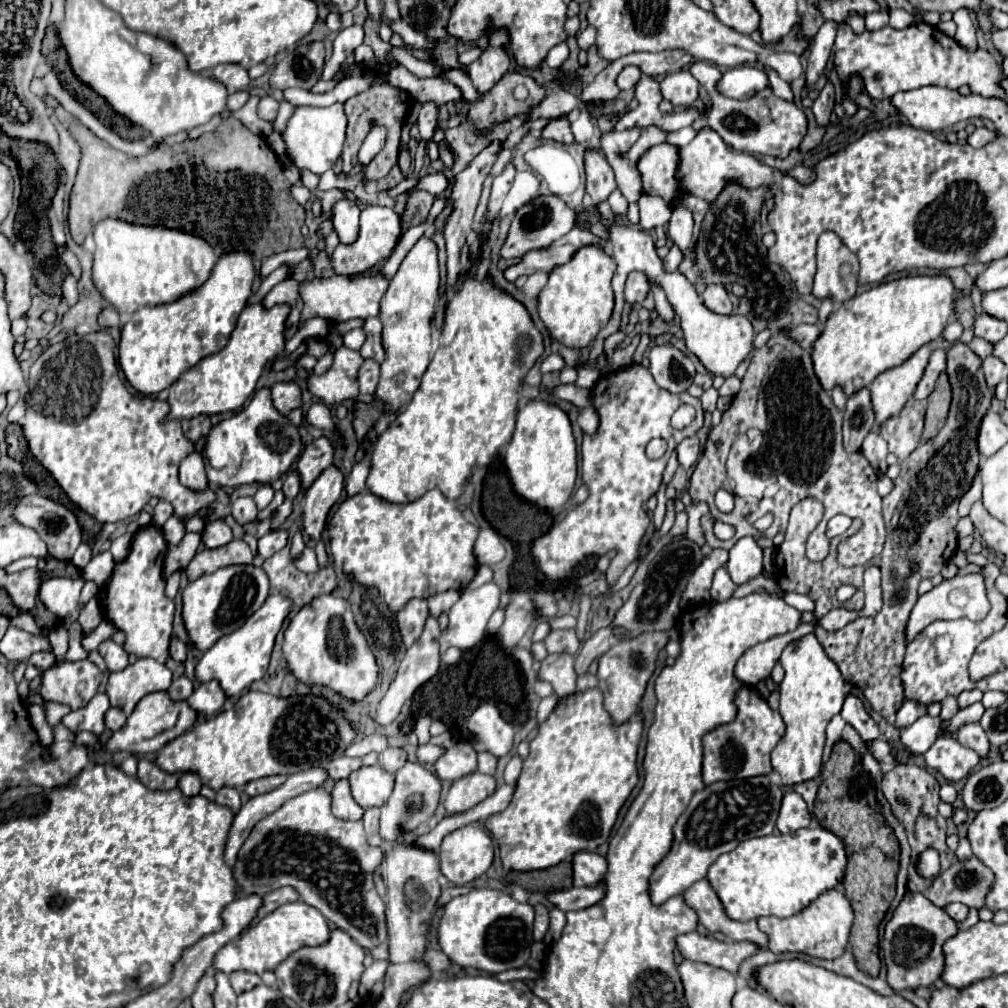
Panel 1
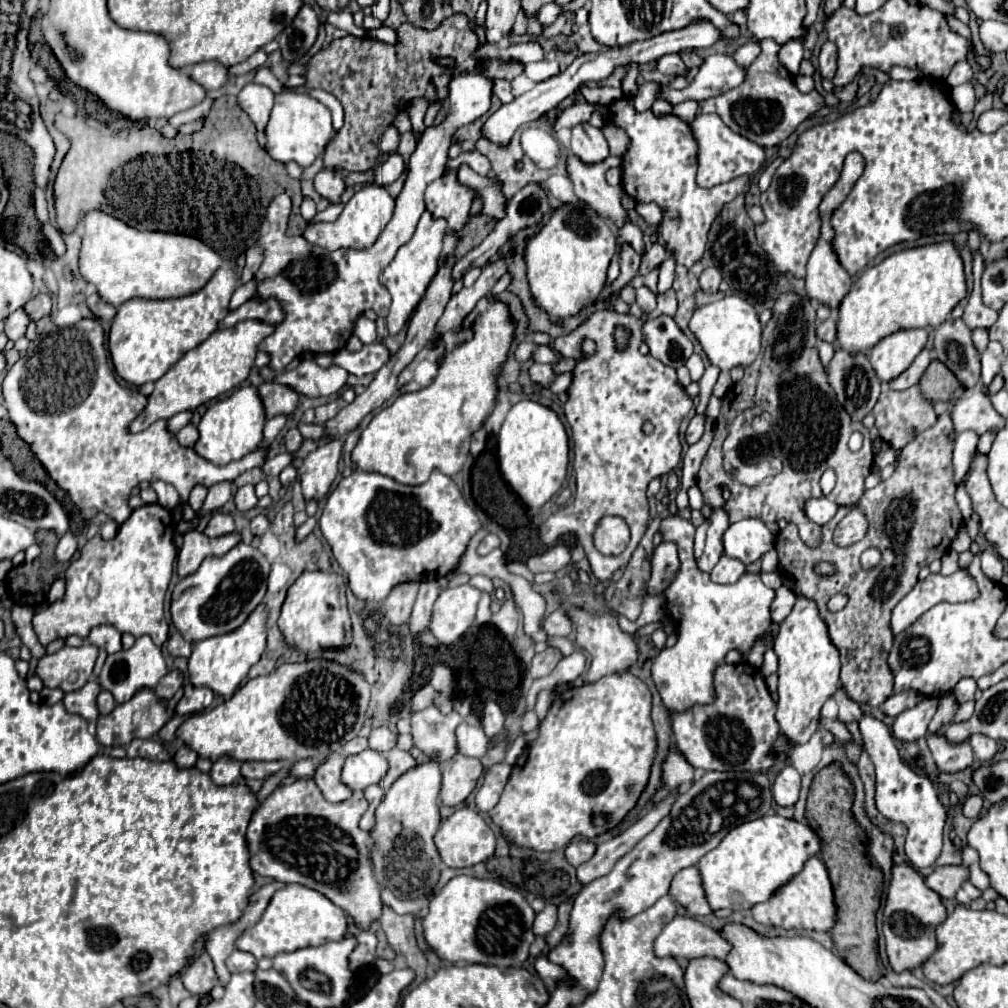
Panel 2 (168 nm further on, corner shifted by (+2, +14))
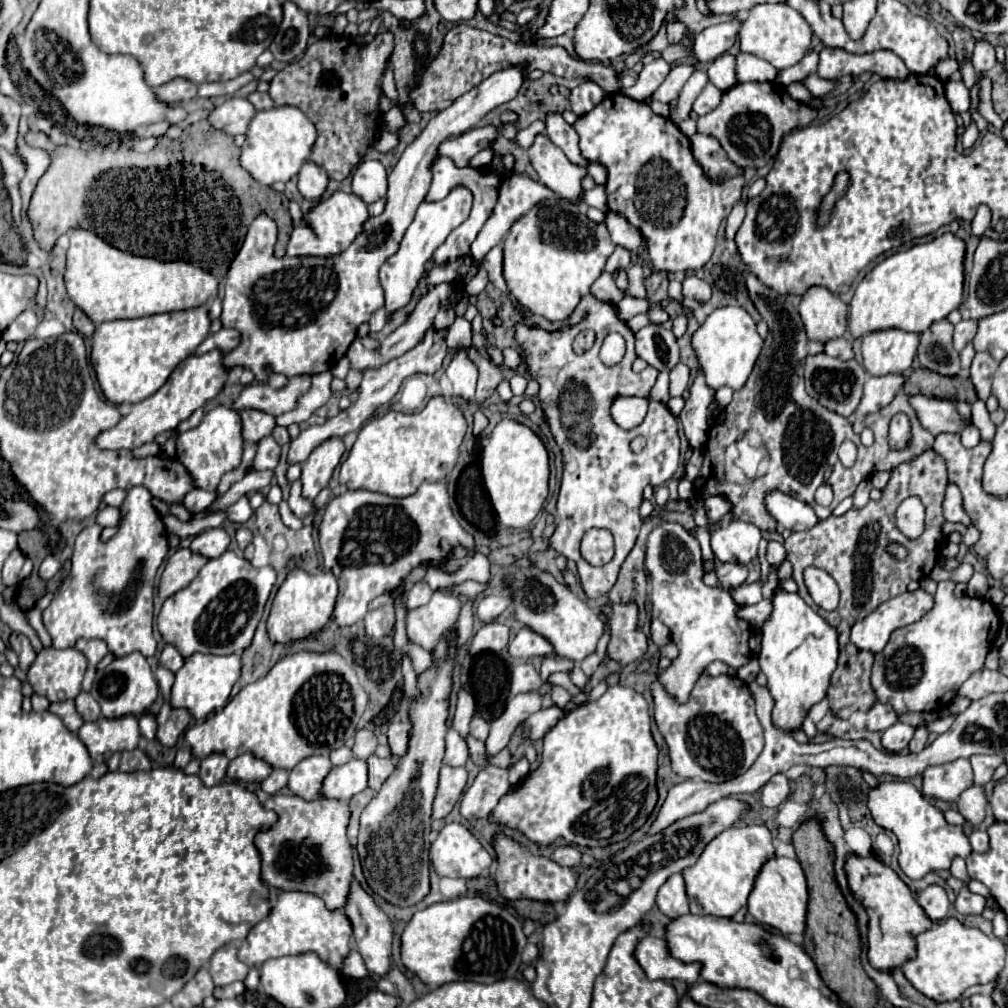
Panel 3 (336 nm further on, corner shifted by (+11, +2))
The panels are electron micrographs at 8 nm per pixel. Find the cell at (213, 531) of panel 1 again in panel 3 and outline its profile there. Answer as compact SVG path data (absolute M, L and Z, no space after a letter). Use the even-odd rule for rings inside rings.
M212 528L212 530L198 534L192 540L190 550L208 558L218 558L222 552L226 552L228 544L230 544L230 536L222 528Z

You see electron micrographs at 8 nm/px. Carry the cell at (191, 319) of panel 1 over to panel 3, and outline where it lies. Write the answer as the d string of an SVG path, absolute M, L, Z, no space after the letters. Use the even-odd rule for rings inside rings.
M196 306L182 312L152 314L132 320L110 320L96 326L92 342L92 366L106 398L114 404L136 404L152 396L172 374L172 370L192 356L198 344L210 334L208 308Z

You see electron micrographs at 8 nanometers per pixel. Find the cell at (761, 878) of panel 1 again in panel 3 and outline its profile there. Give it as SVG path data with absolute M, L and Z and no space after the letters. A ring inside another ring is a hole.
M754 824L724 830L704 848L698 862L682 872L688 888L690 912L696 916L712 914L716 918L732 918L740 908L746 906L748 894L756 882L756 874L760 874L764 862L774 856L774 838L766 826Z

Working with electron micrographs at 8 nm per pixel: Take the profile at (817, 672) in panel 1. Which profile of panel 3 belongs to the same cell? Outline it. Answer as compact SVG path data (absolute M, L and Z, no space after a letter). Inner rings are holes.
M778 592L772 602L774 612L762 628L762 650L758 660L776 702L772 710L774 726L784 732L796 732L802 728L808 710L826 698L830 676L836 670L838 636L836 630L798 594Z

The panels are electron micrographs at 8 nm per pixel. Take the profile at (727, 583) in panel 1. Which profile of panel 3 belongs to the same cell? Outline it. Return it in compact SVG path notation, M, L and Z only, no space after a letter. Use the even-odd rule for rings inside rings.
M718 564L716 576L722 588L738 588L748 576L748 568L744 564Z

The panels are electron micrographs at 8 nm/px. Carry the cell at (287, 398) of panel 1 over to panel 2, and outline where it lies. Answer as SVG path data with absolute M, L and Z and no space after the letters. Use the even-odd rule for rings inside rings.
M275 382L261 384L257 388L257 392L259 392L259 398L265 406L265 418L291 414L297 406L297 400L299 400L299 396L293 390L289 390L287 386L275 384Z

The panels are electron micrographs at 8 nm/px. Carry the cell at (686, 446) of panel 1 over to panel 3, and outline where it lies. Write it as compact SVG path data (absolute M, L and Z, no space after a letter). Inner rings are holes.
M698 376L690 386L690 398L686 400L682 414L678 416L684 428L686 440L694 450L700 450L708 440L706 416L708 416L708 404L712 396L714 396L714 390L706 386L704 376Z

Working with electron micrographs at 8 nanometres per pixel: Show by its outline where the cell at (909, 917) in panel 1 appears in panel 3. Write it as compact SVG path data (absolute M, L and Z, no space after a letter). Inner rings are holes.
M848 856L846 860L846 874L848 884L858 896L870 916L868 924L868 962L876 970L892 972L894 968L908 962L908 958L916 956L916 934L928 930L932 920L924 914L922 906L912 896L910 888L900 880L900 876L882 864L878 858L868 856Z

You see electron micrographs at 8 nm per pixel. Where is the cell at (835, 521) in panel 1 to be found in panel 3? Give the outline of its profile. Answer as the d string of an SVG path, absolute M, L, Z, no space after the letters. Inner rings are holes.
M778 490L768 492L766 508L778 520L778 524L782 524L784 528L792 532L810 530L812 526L818 524L818 516L814 514L812 506L800 500L792 500L788 494L778 492Z

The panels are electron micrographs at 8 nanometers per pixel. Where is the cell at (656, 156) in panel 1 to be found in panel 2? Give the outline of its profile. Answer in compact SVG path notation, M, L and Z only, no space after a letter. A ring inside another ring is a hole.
M623 96L609 104L607 122L623 128L629 136L629 148L623 154L621 164L623 190L635 202L655 202L661 208L663 222L659 226L659 234L665 240L667 250L675 256L675 262L691 268L703 256L707 234L711 230L711 224L719 218L723 206L729 204L735 196L749 190L749 176L739 176L709 190L697 186L697 142L691 134L689 124L675 114L655 116L651 108L645 112L637 112L635 96Z

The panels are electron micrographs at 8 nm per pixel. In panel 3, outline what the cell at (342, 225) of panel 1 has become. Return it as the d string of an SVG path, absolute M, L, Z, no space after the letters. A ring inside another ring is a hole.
M306 162L298 172L300 194L310 202L318 202L324 196L326 188L328 188L328 176L324 174L324 170L312 162Z

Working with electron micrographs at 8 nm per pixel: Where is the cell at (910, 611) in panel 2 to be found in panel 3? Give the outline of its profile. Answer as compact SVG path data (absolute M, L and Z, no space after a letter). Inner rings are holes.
M918 588L916 592L904 592L884 604L880 604L870 616L856 622L852 628L852 642L870 652L880 652L888 644L894 630L918 622L934 606L934 596Z

